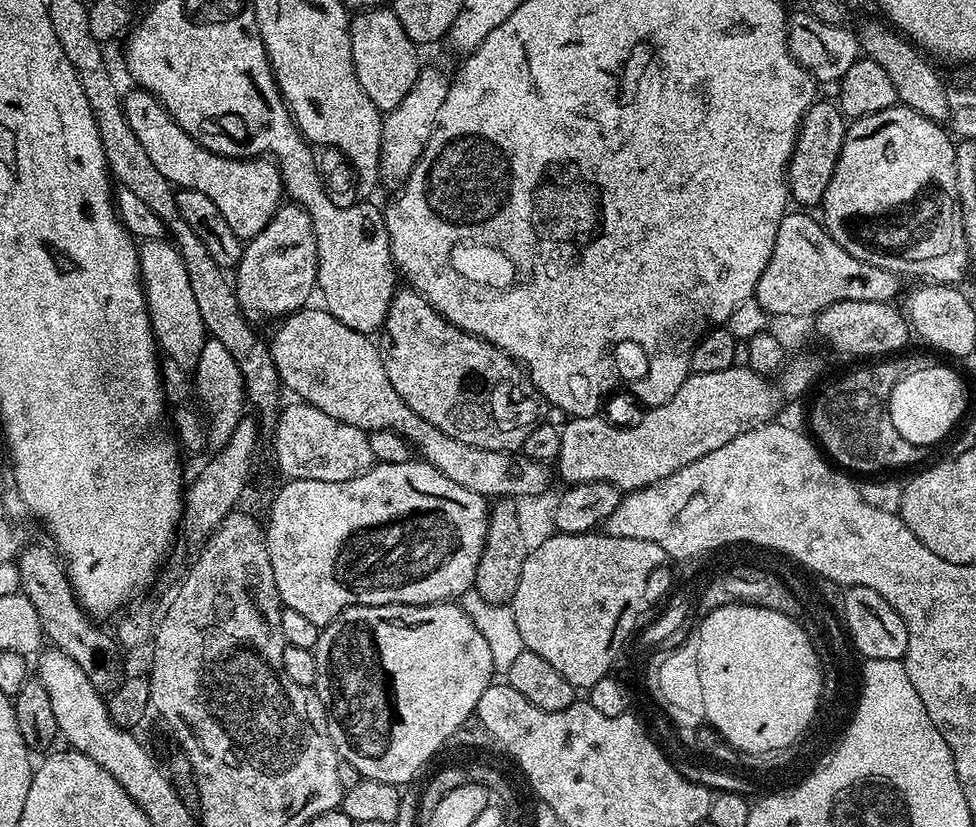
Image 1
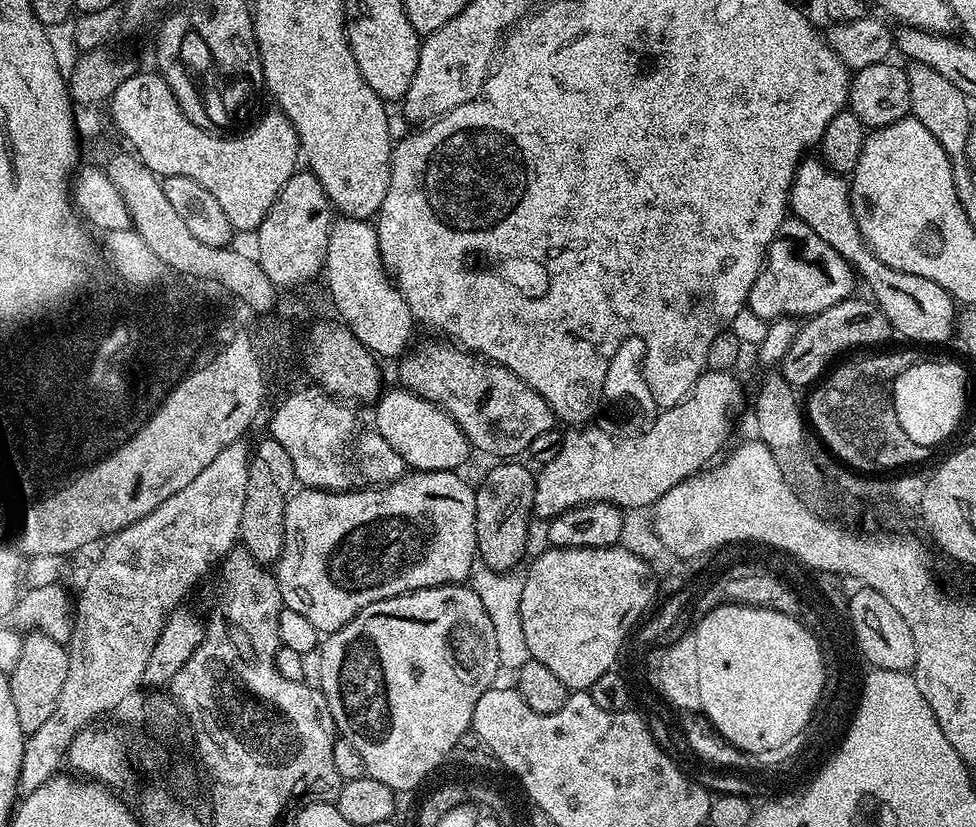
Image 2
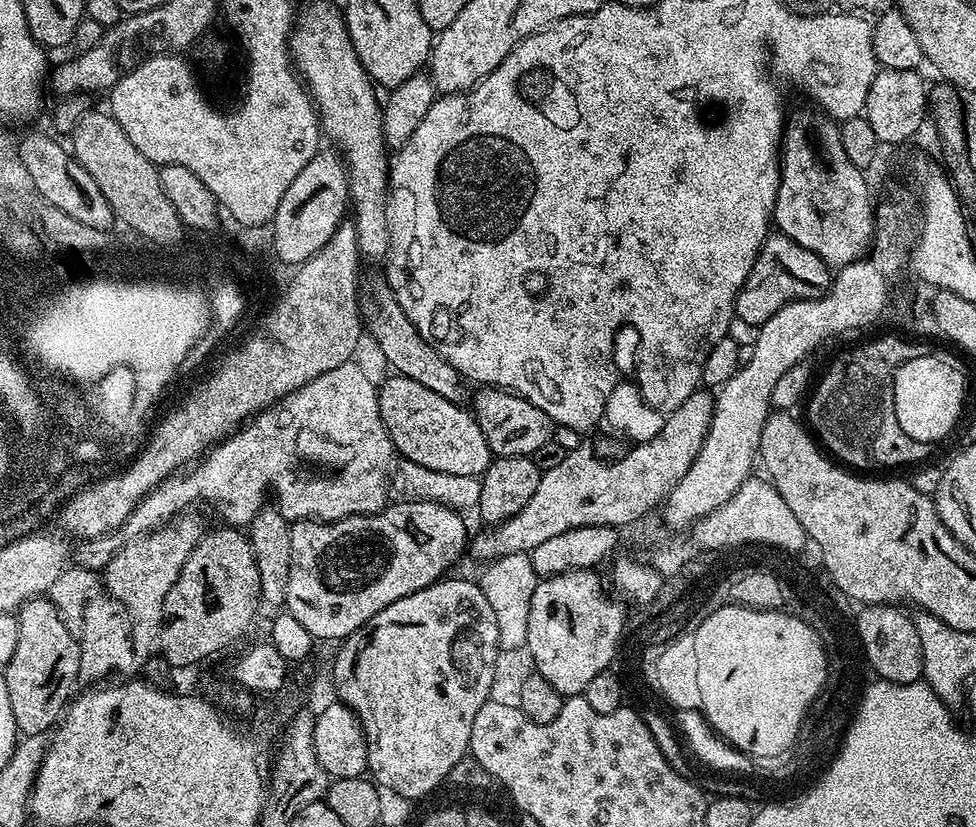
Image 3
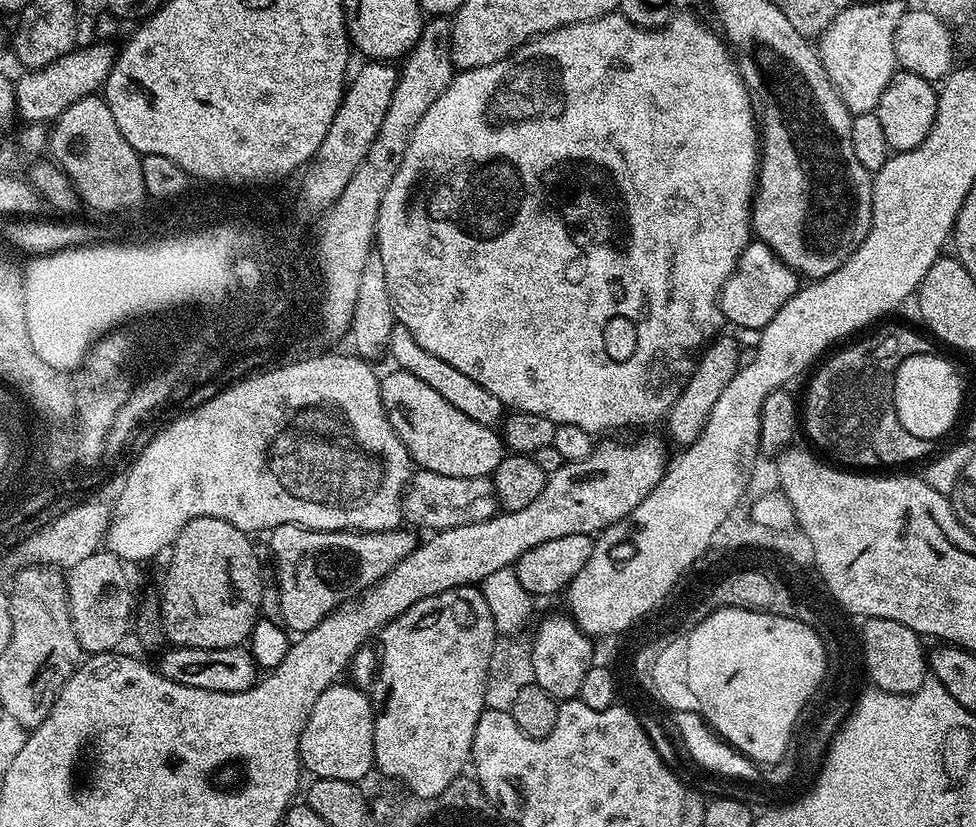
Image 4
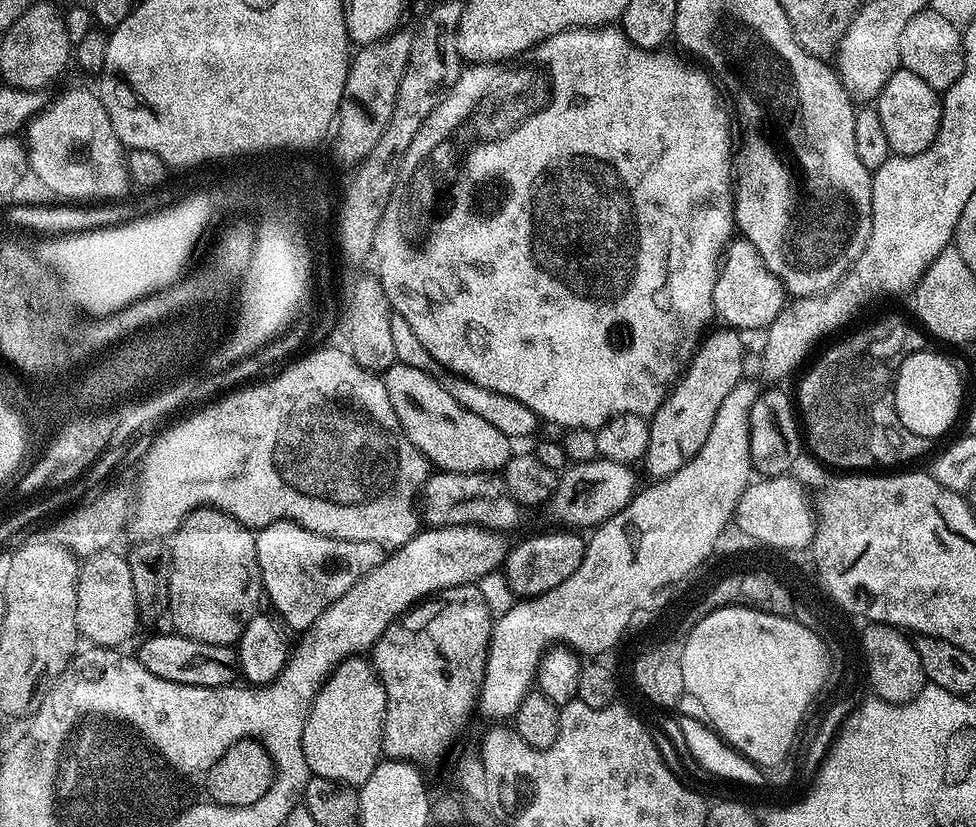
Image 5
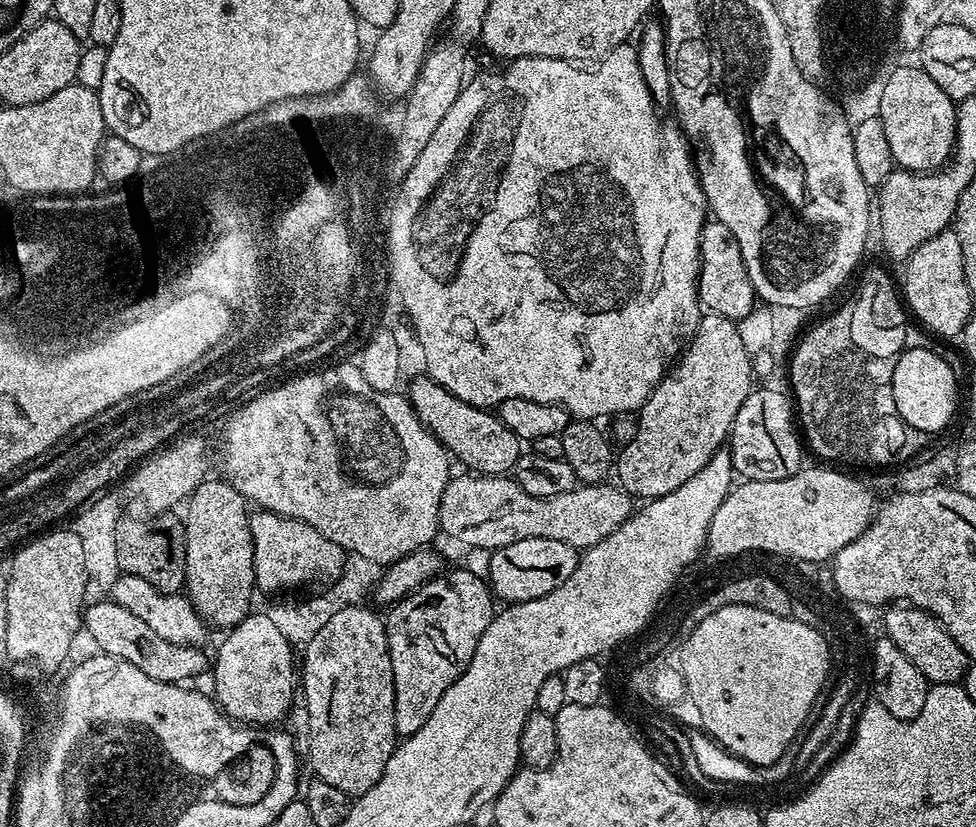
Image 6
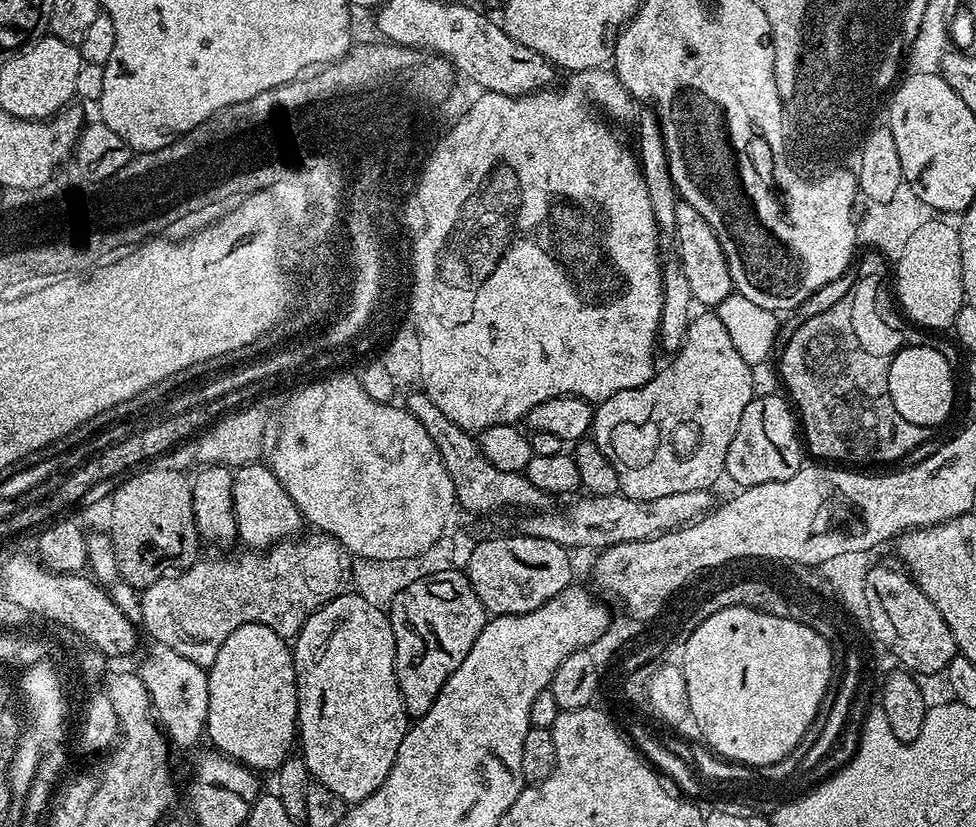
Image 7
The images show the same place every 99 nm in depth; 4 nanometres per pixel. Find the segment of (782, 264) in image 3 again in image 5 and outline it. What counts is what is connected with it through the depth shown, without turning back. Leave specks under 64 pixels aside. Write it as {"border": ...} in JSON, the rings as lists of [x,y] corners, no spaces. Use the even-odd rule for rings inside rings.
{"border":[[[743,238],[729,240],[714,282],[713,313],[724,319],[723,323],[733,330],[769,329],[786,307],[786,289],[762,262],[758,250],[750,241]]]}

